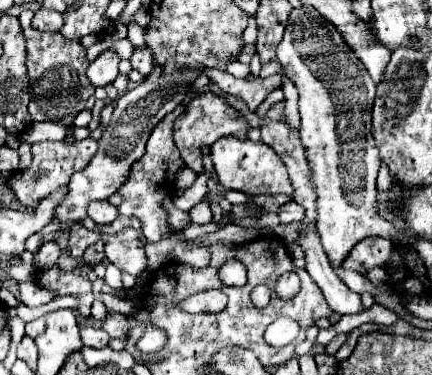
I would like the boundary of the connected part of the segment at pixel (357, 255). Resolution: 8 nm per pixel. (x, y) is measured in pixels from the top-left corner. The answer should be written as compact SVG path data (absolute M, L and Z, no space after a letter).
M365 239L365 243L357 243L353 247L349 259L345 259L343 269L353 269L357 273L365 273L373 267L383 267L391 261L393 245L387 239Z

